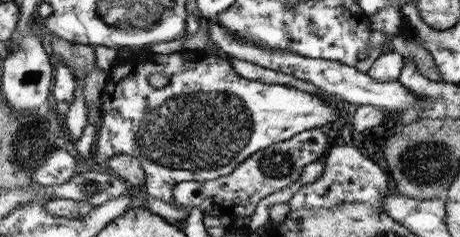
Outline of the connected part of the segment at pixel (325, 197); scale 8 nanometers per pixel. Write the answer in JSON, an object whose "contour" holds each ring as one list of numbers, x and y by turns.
{"contour":[[335,146,324,157,324,170,313,182,300,187,287,202,290,210,325,208,333,209,346,201,370,203,375,210,383,210,383,198,388,189,388,175,378,163,363,156,360,150,352,146]]}

